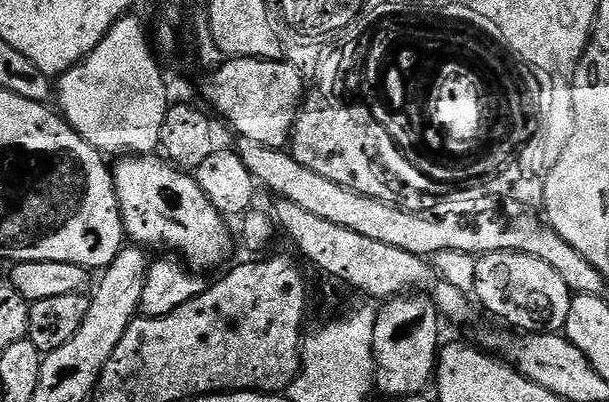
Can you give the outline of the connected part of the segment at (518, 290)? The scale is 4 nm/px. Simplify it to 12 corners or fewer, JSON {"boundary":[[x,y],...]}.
{"boundary":[[484,253],[473,293],[500,322],[563,333],[573,296],[549,263]]}

